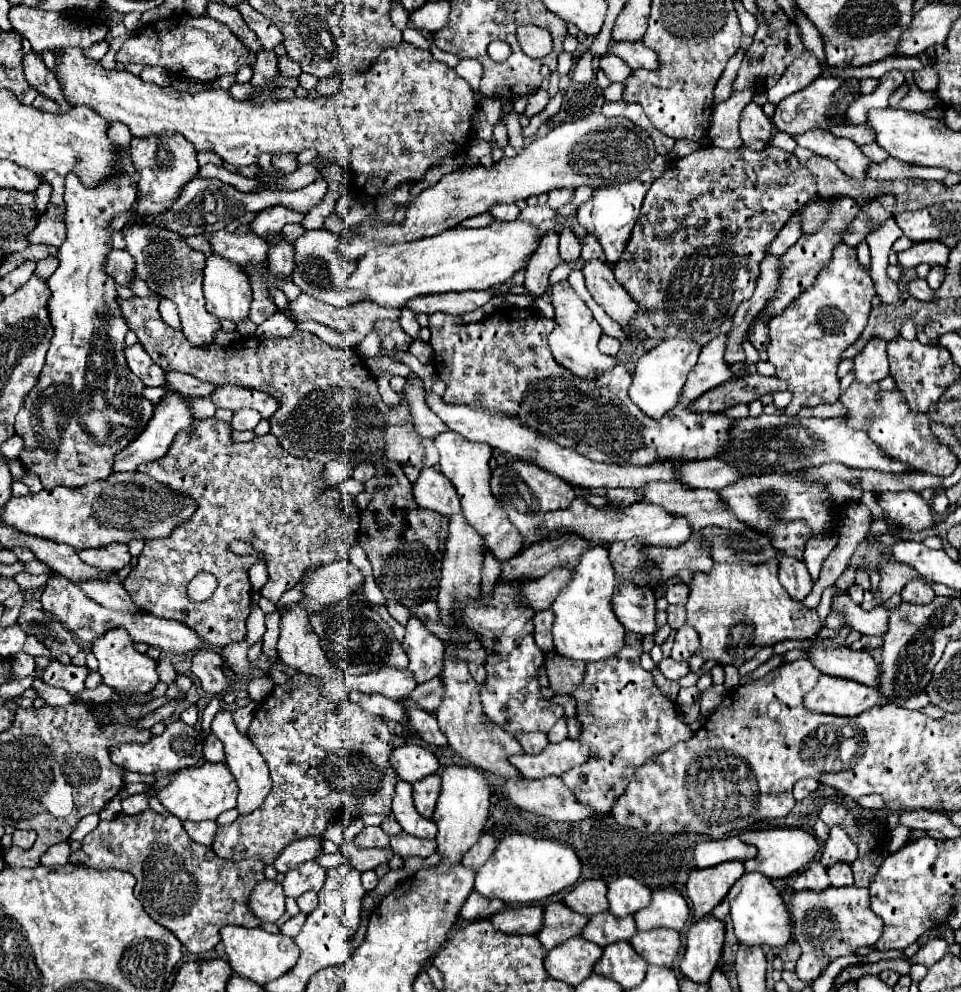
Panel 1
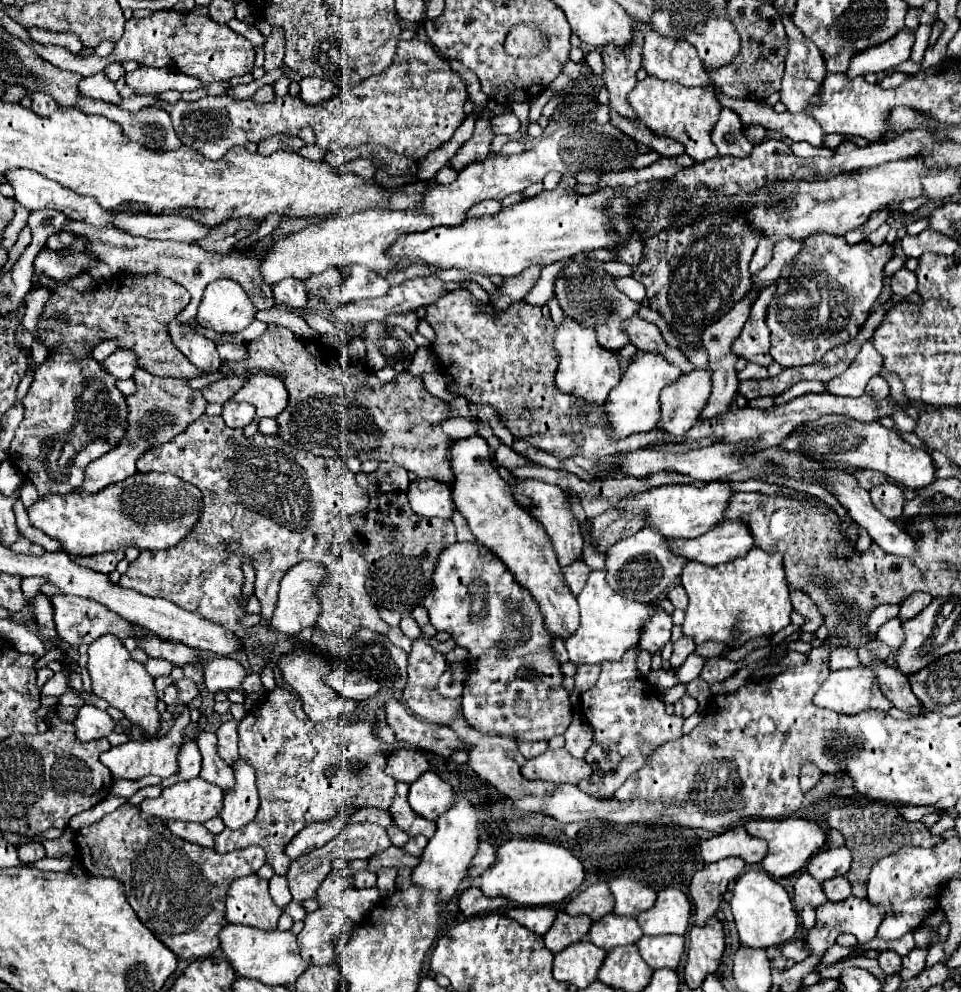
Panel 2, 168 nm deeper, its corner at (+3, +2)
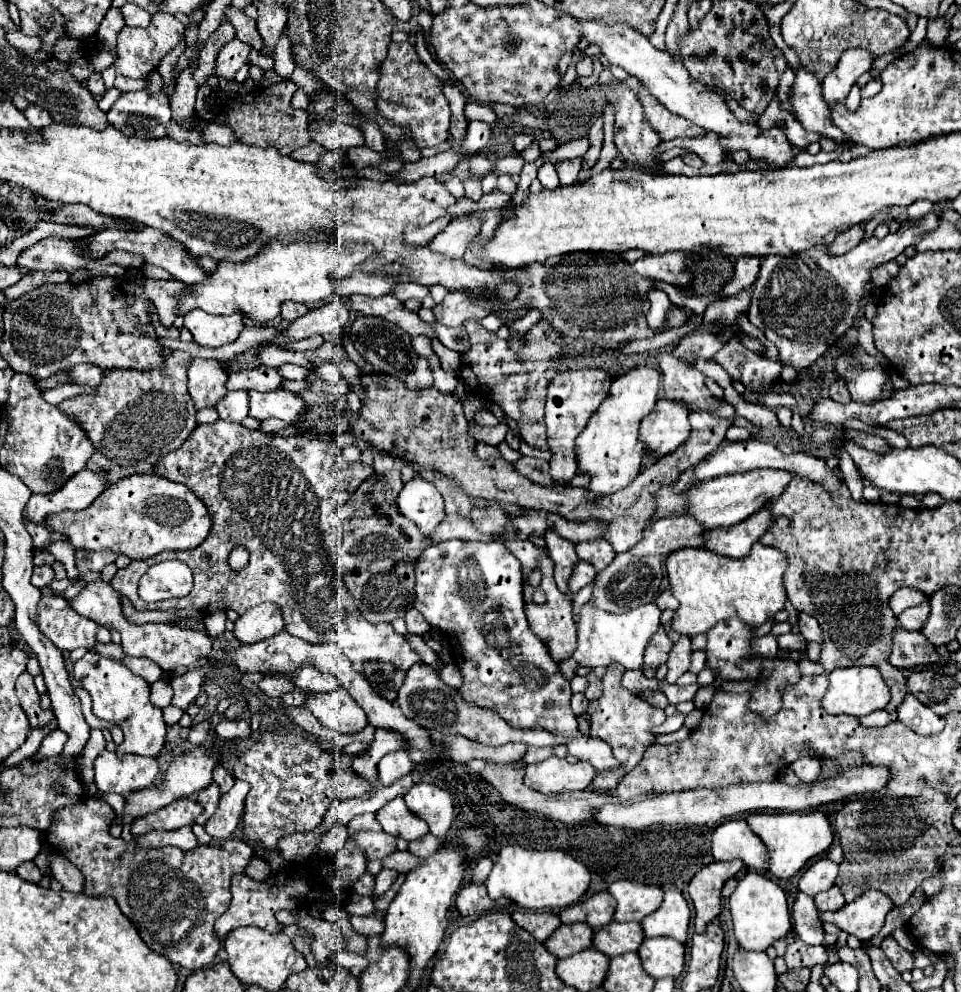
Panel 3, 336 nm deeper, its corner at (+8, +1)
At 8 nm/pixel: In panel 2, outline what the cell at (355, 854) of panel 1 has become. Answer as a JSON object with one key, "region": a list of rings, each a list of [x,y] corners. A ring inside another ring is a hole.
{"region":[[[389,846],[387,850],[371,856],[367,862],[369,862],[369,868],[367,868],[367,870],[371,870],[371,872],[377,872],[377,870],[389,868],[389,866],[395,866],[395,868],[399,868],[399,866],[411,866],[411,868],[413,868],[413,866],[419,864],[417,858],[405,854],[405,852],[403,852],[401,848],[397,848],[397,846]]]}

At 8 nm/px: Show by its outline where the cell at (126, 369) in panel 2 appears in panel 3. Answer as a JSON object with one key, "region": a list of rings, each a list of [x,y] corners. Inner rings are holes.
{"region":[[[84,363],[84,365],[70,367],[68,369],[68,377],[70,377],[70,383],[96,387],[96,385],[100,385],[100,379],[104,377],[104,369],[102,367],[92,367],[92,365]]]}

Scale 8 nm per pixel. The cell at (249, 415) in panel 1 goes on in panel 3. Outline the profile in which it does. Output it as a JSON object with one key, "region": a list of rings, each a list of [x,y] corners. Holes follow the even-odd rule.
{"region":[[[230,391],[218,405],[216,411],[224,421],[240,423],[248,417],[248,393],[246,391]]]}

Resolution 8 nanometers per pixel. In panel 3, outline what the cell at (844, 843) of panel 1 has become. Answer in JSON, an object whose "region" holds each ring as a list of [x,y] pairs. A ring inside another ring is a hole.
{"region":[[[818,859],[814,861],[806,871],[804,875],[800,877],[798,881],[798,887],[802,893],[814,897],[822,891],[828,891],[832,885],[834,885],[834,879],[838,875],[838,865],[832,863],[830,859]]]}

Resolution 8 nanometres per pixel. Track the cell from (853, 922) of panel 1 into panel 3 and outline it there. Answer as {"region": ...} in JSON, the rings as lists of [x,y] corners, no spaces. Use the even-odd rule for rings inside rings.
{"region":[[[864,891],[852,903],[846,903],[834,913],[822,913],[822,921],[830,921],[842,931],[856,935],[862,943],[876,937],[884,925],[884,917],[894,907],[890,897],[882,891]]]}

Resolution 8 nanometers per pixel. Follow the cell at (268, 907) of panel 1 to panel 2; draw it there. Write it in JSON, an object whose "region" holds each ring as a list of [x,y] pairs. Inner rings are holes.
{"region":[[[253,876],[237,878],[227,894],[227,920],[261,930],[277,928],[281,908],[269,896],[269,882]]]}

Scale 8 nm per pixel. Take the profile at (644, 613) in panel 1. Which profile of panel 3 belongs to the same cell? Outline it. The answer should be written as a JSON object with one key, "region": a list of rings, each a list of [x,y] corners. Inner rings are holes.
{"region":[[[660,627],[660,631],[652,637],[652,643],[646,647],[646,653],[644,653],[644,667],[658,669],[662,663],[666,663],[672,645],[674,645],[674,643],[668,639],[668,635],[664,633],[664,629]]]}

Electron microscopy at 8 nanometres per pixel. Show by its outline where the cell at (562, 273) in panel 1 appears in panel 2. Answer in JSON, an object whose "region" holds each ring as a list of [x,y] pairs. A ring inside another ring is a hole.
{"region":[[[606,262],[603,264],[604,270],[615,277],[631,276],[632,266],[620,262]]]}

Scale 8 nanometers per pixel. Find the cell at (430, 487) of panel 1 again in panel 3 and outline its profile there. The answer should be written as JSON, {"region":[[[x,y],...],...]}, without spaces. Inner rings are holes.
{"region":[[[414,477],[410,483],[404,485],[404,489],[398,495],[398,511],[416,523],[416,527],[428,535],[428,531],[434,531],[434,527],[444,519],[444,505],[442,495],[438,489],[424,481],[422,477]]]}

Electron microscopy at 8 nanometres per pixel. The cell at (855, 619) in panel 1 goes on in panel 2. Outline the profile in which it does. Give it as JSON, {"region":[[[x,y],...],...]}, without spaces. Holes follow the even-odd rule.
{"region":[[[899,618],[887,620],[887,622],[877,630],[875,638],[877,638],[877,640],[883,640],[885,644],[889,644],[889,646],[895,650],[895,648],[901,644],[901,640],[905,638],[905,634],[903,634],[903,630],[901,630],[901,620],[899,620]]]}

